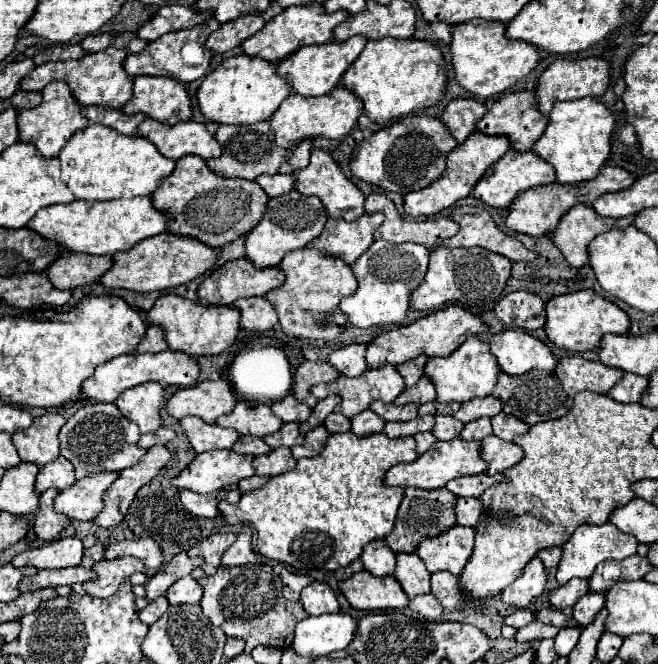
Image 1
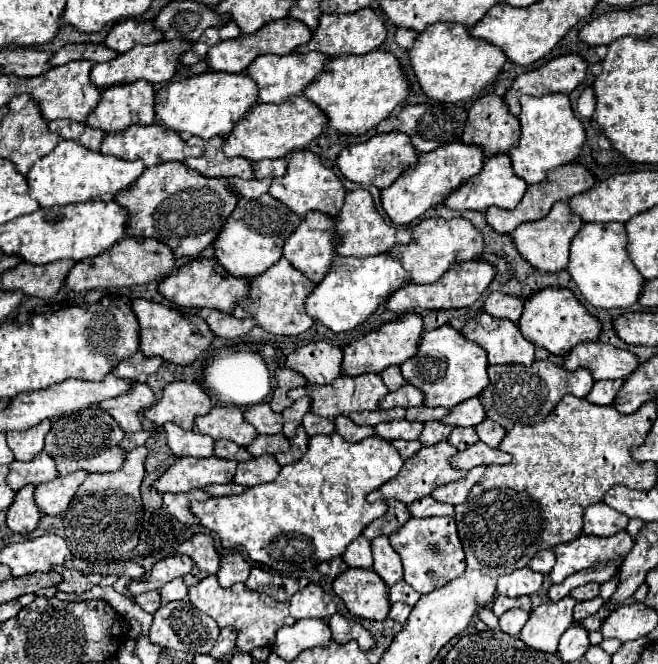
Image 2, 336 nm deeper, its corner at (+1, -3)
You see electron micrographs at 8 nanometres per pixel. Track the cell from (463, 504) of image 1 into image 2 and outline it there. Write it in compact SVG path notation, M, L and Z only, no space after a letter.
M432 496L428 498L420 498L410 506L410 514L414 518L428 518L428 516L454 516L454 506L452 504L444 504L444 502L436 502Z

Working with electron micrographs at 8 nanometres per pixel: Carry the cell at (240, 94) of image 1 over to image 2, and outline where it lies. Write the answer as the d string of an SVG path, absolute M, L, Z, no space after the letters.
M204 72L180 82L160 86L156 90L156 116L166 128L174 132L186 132L188 136L200 136L208 140L216 134L228 136L256 102L258 86L246 74Z

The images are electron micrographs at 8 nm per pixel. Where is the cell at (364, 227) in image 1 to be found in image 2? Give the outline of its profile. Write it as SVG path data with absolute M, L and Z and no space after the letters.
M310 212L284 244L284 258L312 282L322 282L336 260L336 224L322 212Z

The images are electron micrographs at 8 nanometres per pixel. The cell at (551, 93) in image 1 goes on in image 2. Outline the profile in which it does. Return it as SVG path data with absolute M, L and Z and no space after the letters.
M566 54L552 58L544 66L520 74L512 88L506 92L504 100L510 114L520 114L520 96L544 96L544 94L570 94L582 84L588 70L588 62L578 54Z

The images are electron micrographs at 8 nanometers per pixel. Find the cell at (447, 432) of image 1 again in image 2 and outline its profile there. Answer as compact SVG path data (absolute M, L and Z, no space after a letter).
M432 420L432 422L424 424L424 432L422 432L420 440L422 440L424 446L432 446L432 444L438 444L438 442L446 440L450 436L450 432L452 432L452 426Z

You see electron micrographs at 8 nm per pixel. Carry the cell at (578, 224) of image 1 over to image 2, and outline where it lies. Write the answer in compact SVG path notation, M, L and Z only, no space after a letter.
M556 202L552 210L546 214L546 218L540 218L536 222L524 222L524 226L518 226L514 232L510 232L510 238L514 240L518 252L536 268L546 272L560 272L568 266L570 256L570 242L580 232L584 222L570 210L568 202Z

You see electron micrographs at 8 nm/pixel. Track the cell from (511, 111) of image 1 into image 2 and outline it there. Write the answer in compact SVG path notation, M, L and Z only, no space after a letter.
M486 94L468 110L462 142L478 144L486 156L508 154L520 138L520 122L506 108L502 96Z

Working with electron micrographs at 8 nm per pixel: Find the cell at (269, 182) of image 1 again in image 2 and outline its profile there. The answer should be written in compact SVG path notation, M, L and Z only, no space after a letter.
M234 178L234 180L232 180L234 190L236 190L240 196L244 196L244 198L260 198L262 194L268 192L270 184L272 184L272 178L264 178L264 180L256 180L256 178L252 178L252 180Z

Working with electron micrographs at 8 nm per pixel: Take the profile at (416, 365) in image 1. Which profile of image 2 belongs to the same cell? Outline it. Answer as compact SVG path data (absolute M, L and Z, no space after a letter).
M388 366L380 376L382 376L382 380L384 380L384 384L388 386L390 392L398 390L406 382L404 376L402 376L402 372L400 372L400 366Z

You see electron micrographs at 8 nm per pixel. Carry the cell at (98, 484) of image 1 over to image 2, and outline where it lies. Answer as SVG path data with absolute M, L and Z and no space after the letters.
M78 470L74 474L68 474L64 478L56 478L52 482L36 486L36 504L44 514L58 516L64 514L66 508L70 506L78 486L84 482L88 472Z

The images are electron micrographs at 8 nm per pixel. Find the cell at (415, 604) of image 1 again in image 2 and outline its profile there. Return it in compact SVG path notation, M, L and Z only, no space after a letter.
M392 604L392 610L390 610L390 618L404 624L408 620L408 614L412 612L412 606L404 606L404 604Z

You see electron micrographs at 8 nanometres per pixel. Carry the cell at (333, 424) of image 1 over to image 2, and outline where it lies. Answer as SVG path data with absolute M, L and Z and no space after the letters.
M308 412L308 414L304 416L302 426L306 428L306 434L308 434L308 436L316 436L316 434L332 434L332 432L334 432L334 422L332 422L332 420L314 416L312 412Z

